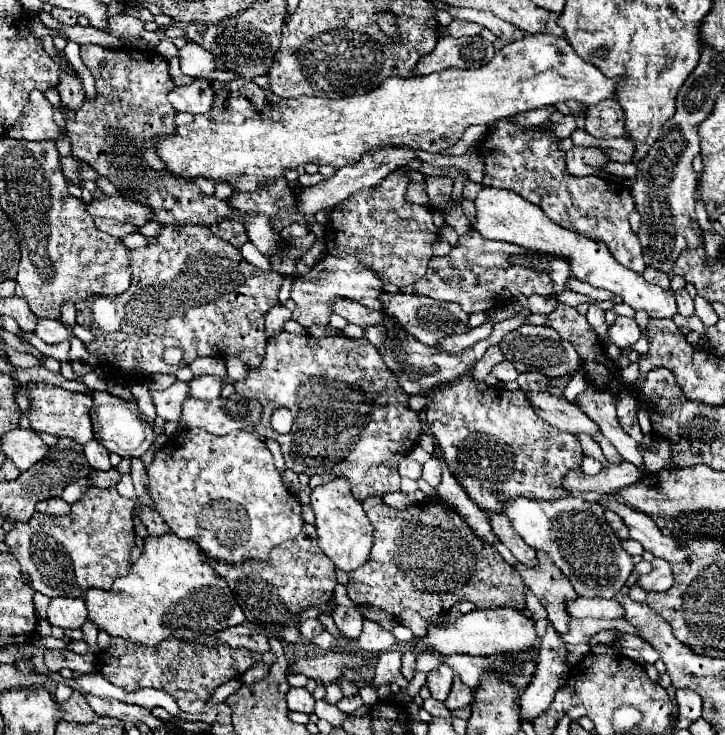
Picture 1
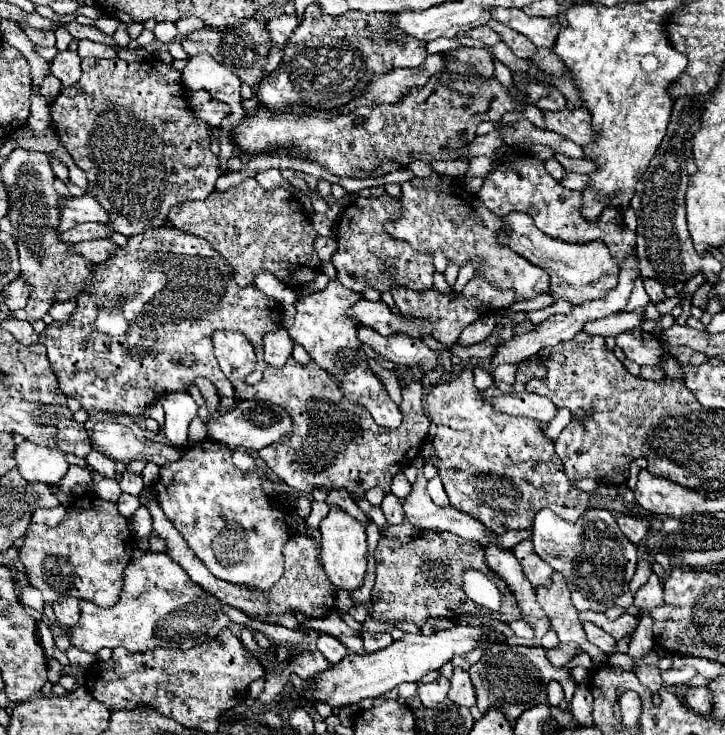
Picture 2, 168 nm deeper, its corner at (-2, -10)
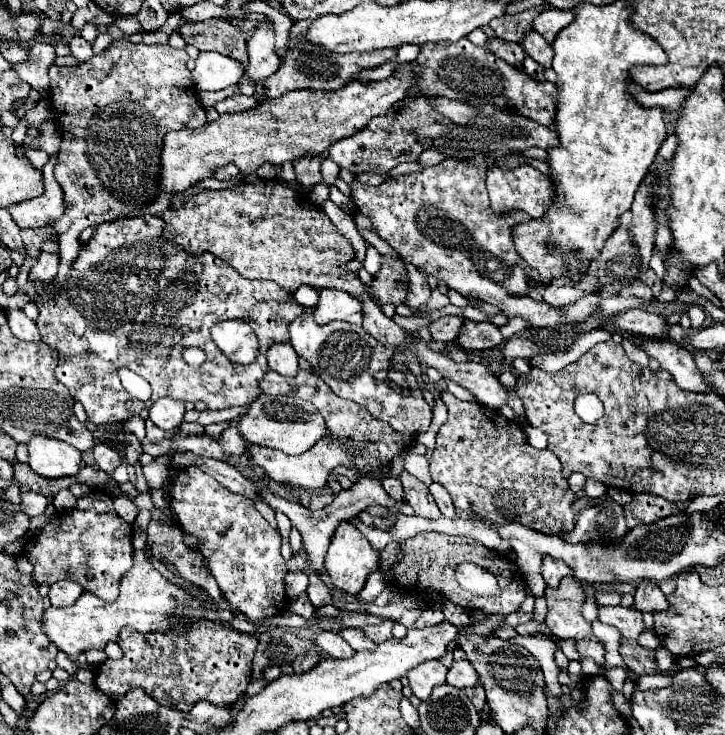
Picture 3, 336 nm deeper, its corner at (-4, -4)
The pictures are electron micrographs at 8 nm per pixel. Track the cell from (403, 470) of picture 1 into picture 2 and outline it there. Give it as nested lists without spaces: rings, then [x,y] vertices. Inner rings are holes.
[[[397,472],[397,476],[393,476],[391,480],[391,494],[395,494],[397,498],[405,498],[411,490],[411,484],[407,482],[405,474],[403,472]]]

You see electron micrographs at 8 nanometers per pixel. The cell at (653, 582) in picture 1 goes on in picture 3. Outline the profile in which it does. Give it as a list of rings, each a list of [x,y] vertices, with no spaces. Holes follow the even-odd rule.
[[[643,580],[637,586],[635,592],[635,608],[641,612],[657,612],[657,610],[667,610],[669,602],[665,598],[665,594],[661,592],[661,588],[657,586],[657,582],[651,580]]]

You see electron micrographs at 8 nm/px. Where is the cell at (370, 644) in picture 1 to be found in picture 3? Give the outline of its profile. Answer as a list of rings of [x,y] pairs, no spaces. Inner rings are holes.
[[[385,620],[385,622],[379,624],[379,626],[365,626],[363,632],[367,634],[367,638],[371,638],[375,644],[379,644],[379,642],[385,642],[385,640],[393,637],[393,624],[394,622],[391,622],[391,620]]]

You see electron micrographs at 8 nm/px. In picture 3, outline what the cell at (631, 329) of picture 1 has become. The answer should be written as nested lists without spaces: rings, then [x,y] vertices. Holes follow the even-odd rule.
[[[651,338],[641,340],[639,346],[649,354],[649,358],[655,358],[659,362],[659,368],[673,374],[679,388],[691,392],[707,392],[707,386],[687,348],[671,340],[651,340]]]

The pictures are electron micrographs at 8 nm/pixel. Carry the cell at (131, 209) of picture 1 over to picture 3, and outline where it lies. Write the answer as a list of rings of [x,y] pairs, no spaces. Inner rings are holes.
[[[49,158],[49,162],[43,166],[43,180],[45,180],[45,192],[39,198],[31,198],[27,202],[21,202],[19,206],[11,206],[9,212],[13,220],[21,228],[43,228],[49,222],[57,222],[65,214],[65,198],[63,188],[55,180],[53,174],[55,162]]]

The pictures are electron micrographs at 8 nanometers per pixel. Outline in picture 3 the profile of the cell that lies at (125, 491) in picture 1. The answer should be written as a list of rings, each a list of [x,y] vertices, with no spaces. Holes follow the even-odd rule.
[[[117,496],[115,498],[115,510],[117,510],[117,514],[123,518],[123,520],[127,520],[127,522],[135,522],[135,516],[137,516],[137,506],[135,506],[135,502],[133,502],[133,498],[129,498],[129,496]]]

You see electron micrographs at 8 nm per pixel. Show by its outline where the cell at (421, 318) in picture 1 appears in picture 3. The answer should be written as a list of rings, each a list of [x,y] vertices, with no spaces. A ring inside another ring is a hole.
[[[325,288],[321,290],[321,300],[315,308],[311,308],[315,320],[319,324],[333,322],[333,320],[343,320],[355,326],[361,326],[363,322],[363,304],[359,298],[341,292],[341,290],[331,290]]]

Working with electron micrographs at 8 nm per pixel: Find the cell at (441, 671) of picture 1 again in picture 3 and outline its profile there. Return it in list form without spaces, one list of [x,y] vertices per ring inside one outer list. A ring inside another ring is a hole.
[[[441,660],[423,662],[423,666],[415,666],[415,670],[411,670],[411,674],[407,674],[407,678],[409,678],[409,686],[411,686],[413,694],[419,700],[427,700],[435,686],[445,684],[447,668],[441,664]]]

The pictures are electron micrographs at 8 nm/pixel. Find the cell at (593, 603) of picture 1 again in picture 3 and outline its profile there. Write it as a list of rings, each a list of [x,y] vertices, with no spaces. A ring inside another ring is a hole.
[[[603,606],[599,608],[599,622],[615,626],[623,638],[631,638],[631,640],[637,640],[637,636],[645,630],[643,616],[637,608]]]

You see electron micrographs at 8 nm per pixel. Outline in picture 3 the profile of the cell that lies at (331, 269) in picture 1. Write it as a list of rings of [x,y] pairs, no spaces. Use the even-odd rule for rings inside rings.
[[[307,312],[289,324],[289,334],[295,352],[311,364],[311,370],[319,374],[337,396],[357,402],[377,420],[391,424],[399,432],[421,434],[429,428],[431,408],[421,396],[415,376],[407,374],[411,392],[407,396],[395,392],[385,380],[381,380],[379,372],[389,368],[389,360],[393,354],[385,346],[379,346],[379,342],[375,342],[375,338],[371,338],[361,326],[351,326],[347,322],[327,322],[319,326]]]

